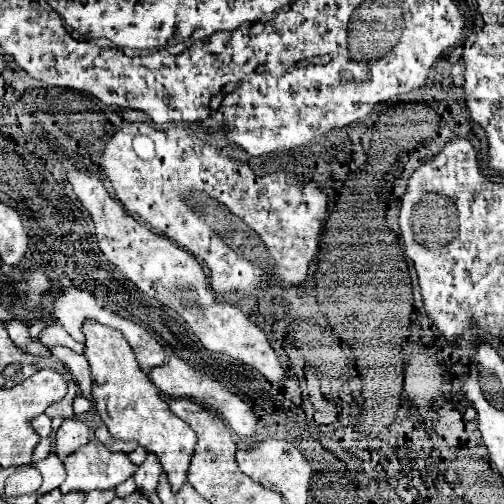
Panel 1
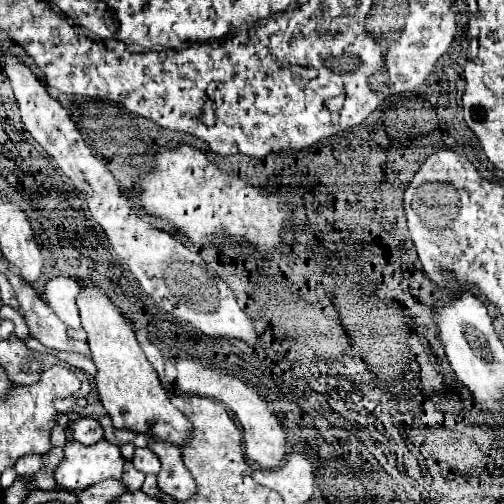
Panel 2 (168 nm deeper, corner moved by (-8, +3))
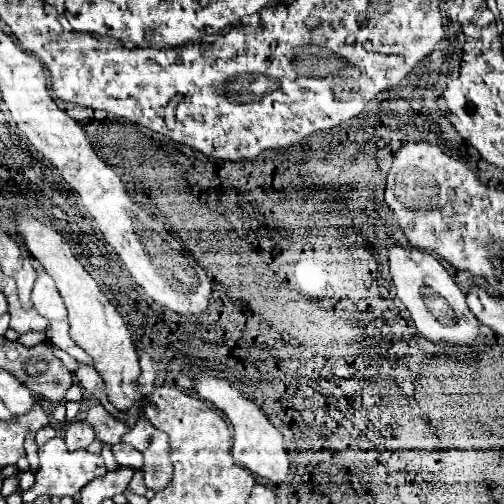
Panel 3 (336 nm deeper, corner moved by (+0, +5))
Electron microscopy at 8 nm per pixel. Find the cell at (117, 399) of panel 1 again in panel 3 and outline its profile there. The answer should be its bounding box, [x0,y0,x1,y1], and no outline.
[14,213,148,411]

